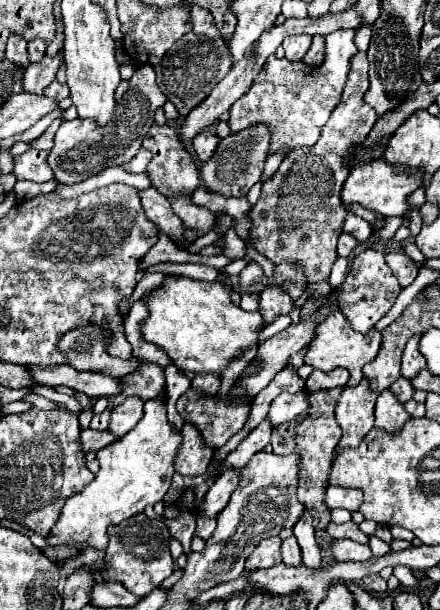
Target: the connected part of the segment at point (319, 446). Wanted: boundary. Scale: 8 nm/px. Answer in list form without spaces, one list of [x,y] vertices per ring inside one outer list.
[[[340,387],[332,391],[316,391],[308,393],[310,407],[304,415],[298,415],[296,419],[290,419],[288,423],[282,423],[276,427],[272,433],[272,447],[276,455],[288,455],[288,453],[298,453],[300,455],[300,487],[298,487],[298,499],[300,503],[312,511],[314,515],[314,525],[318,531],[326,531],[326,525],[332,521],[330,517],[330,507],[324,501],[324,493],[328,489],[328,479],[332,471],[332,461],[334,461],[334,451],[340,441],[340,425],[336,423],[334,417],[334,407],[336,399],[340,397]]]

